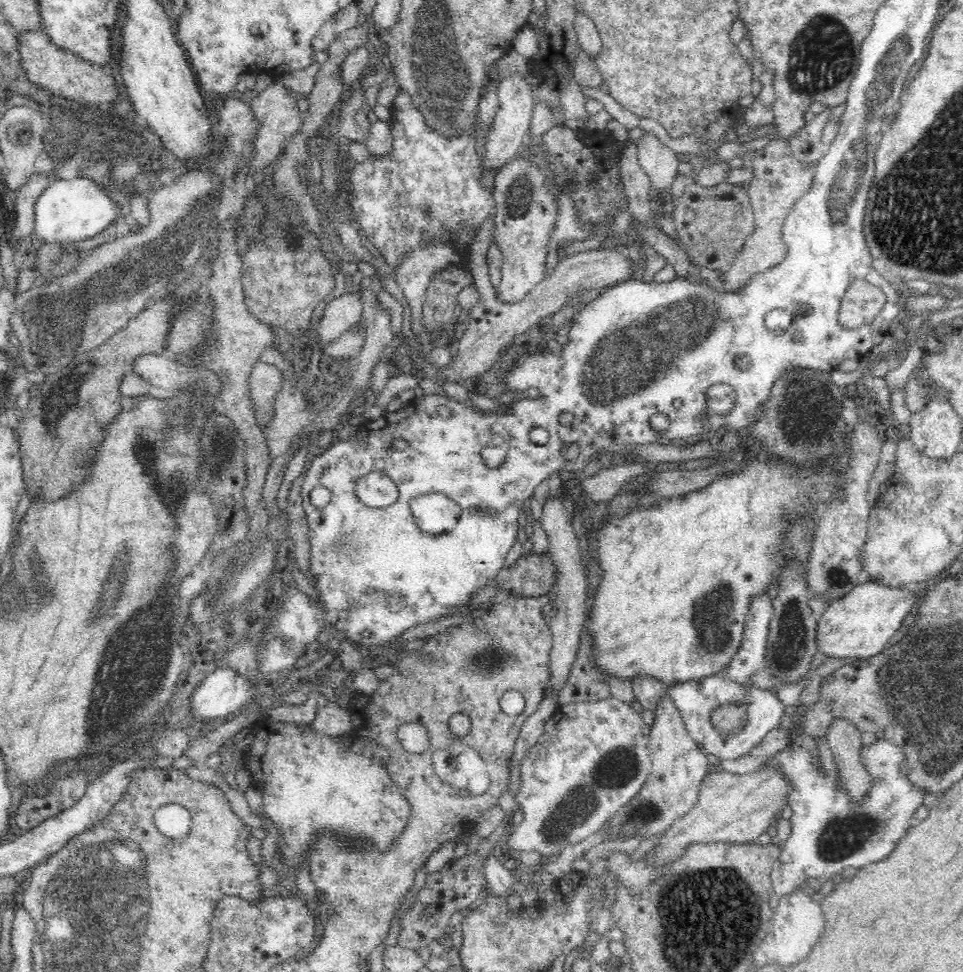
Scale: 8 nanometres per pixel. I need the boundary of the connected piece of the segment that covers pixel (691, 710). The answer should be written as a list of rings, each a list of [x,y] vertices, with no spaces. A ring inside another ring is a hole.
[[[722,674],[706,676],[698,682],[686,680],[686,683],[668,686],[667,692],[682,714],[690,738],[696,741],[696,745],[704,755],[712,754],[720,761],[738,760],[738,758],[748,756],[754,748],[760,746],[759,742],[768,734],[768,731],[779,726],[785,710],[782,702],[769,690],[753,686],[745,688],[738,681],[722,677]],[[732,704],[748,707],[748,716],[746,716],[746,725],[737,733],[730,735],[730,733],[718,731],[718,727],[713,725],[711,717],[715,709]]]

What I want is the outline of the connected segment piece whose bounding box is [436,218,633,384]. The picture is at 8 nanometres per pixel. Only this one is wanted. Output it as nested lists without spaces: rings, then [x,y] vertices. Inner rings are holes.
[[[492,218],[482,224],[466,256],[467,268],[473,276],[473,284],[480,294],[480,301],[469,312],[468,320],[470,321],[465,333],[459,336],[457,355],[447,367],[438,370],[438,376],[436,376],[438,384],[444,384],[444,382],[463,384],[464,380],[478,381],[481,375],[485,374],[484,372],[490,371],[492,364],[498,358],[498,352],[504,348],[504,344],[524,334],[530,327],[534,328],[538,322],[544,322],[544,318],[550,318],[562,306],[569,304],[574,294],[599,288],[606,290],[608,287],[631,279],[633,271],[630,269],[627,256],[609,249],[587,250],[560,260],[550,278],[546,277],[518,302],[502,303],[494,296],[494,287],[489,283],[488,265],[486,264],[494,224],[495,220]]]

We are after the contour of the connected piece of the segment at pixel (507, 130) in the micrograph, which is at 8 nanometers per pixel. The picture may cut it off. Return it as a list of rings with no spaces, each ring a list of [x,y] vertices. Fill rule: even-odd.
[[[520,72],[504,77],[499,83],[498,102],[496,114],[494,114],[493,122],[489,126],[490,134],[486,137],[485,142],[486,168],[496,168],[496,166],[508,164],[523,152],[525,144],[522,142],[522,138],[529,130],[535,105],[530,83],[520,75]]]

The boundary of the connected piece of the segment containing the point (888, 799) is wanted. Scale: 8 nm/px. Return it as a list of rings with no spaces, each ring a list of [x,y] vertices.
[[[876,738],[874,745],[863,746],[862,751],[861,751],[861,759],[862,759],[862,761],[864,761],[864,765],[866,765],[866,769],[868,769],[868,771],[870,771],[870,775],[872,775],[872,788],[870,788],[870,792],[868,792],[868,794],[866,794],[866,800],[862,800],[862,802],[854,802],[853,800],[850,800],[848,798],[848,795],[846,794],[843,784],[841,784],[841,780],[839,780],[839,773],[838,773],[838,778],[833,778],[832,776],[828,776],[828,774],[826,773],[826,771],[824,770],[823,767],[822,767],[822,772],[820,772],[820,765],[821,765],[820,758],[818,758],[816,760],[814,760],[814,758],[815,758],[815,755],[814,756],[811,755],[810,752],[808,752],[808,750],[804,750],[803,748],[800,748],[800,747],[786,748],[784,751],[781,751],[779,754],[776,754],[776,756],[774,756],[772,759],[768,760],[766,762],[766,764],[764,764],[764,766],[768,766],[768,764],[769,764],[769,766],[778,767],[778,770],[781,770],[782,773],[784,773],[784,775],[786,775],[786,779],[790,779],[790,785],[792,785],[792,790],[790,790],[790,792],[788,792],[788,796],[786,796],[786,804],[789,804],[790,808],[793,811],[792,817],[790,818],[790,822],[792,823],[791,834],[787,838],[787,840],[784,842],[784,844],[782,845],[780,859],[774,864],[774,866],[772,866],[772,872],[770,874],[770,878],[771,878],[771,881],[773,884],[772,890],[776,894],[777,898],[784,898],[784,896],[788,896],[788,894],[794,894],[794,892],[796,892],[796,890],[800,890],[800,888],[804,888],[804,886],[806,886],[806,882],[808,882],[808,880],[820,880],[820,882],[822,882],[822,880],[824,880],[824,881],[831,880],[833,878],[838,878],[840,876],[840,873],[842,872],[842,870],[844,870],[844,868],[850,868],[850,867],[860,868],[860,867],[865,867],[866,865],[869,865],[870,863],[877,863],[878,861],[884,860],[895,849],[895,846],[898,844],[898,841],[908,832],[908,829],[912,828],[912,825],[915,823],[914,818],[913,818],[914,811],[918,807],[923,805],[924,795],[927,794],[927,792],[924,792],[923,790],[918,790],[913,785],[913,782],[910,782],[905,777],[905,772],[903,772],[903,770],[905,769],[906,757],[904,757],[904,753],[902,753],[902,749],[896,747],[896,745],[894,745],[893,742],[890,742],[889,740],[884,740],[883,738]]]

